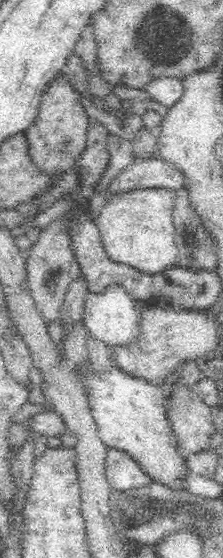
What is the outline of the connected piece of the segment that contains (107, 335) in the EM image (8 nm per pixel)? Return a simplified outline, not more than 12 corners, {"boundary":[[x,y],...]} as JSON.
{"boundary":[[121,284],[88,291],[81,318],[92,338],[123,344],[137,331]]}

